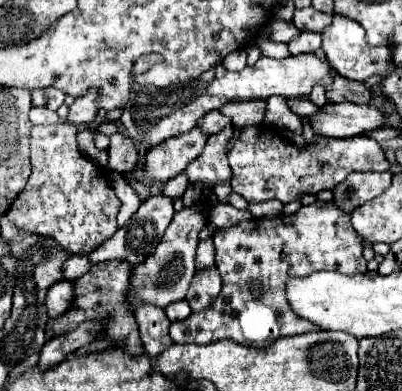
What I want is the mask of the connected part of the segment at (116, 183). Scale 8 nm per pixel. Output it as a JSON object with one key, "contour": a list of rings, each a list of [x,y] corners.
{"contour":[[[112,175],[110,184],[116,196],[122,203],[117,215],[118,228],[121,228],[127,224],[129,218],[137,211],[141,201],[136,192],[127,184],[127,180],[123,175]]]}

